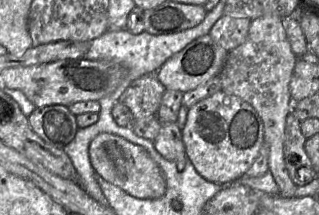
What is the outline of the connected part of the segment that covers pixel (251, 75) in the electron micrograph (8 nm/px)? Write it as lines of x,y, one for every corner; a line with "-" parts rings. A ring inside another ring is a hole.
264,16
251,21
246,40
228,51
218,75
222,91
249,103
260,116
264,127
264,143
269,149
269,172
279,187
279,195
284,197
296,197
297,189
287,169
284,169
283,153
286,118
293,106
289,84
297,60
297,56
291,50
282,20

